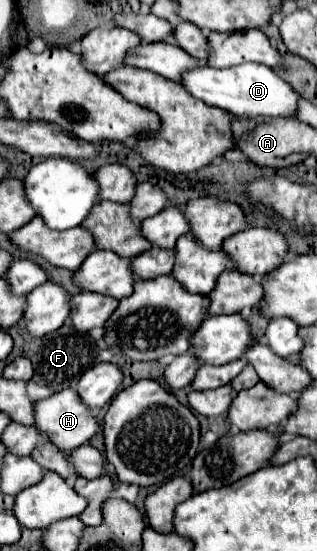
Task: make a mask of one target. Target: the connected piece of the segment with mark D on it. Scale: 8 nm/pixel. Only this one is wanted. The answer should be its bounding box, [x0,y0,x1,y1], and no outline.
[180,63,298,117]

